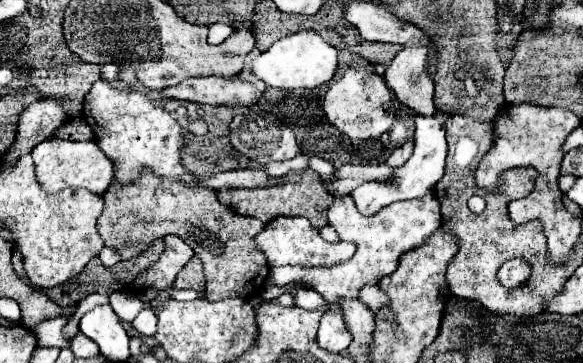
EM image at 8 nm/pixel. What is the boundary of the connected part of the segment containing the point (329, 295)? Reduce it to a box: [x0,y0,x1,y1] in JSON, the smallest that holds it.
[268,195,440,307]

